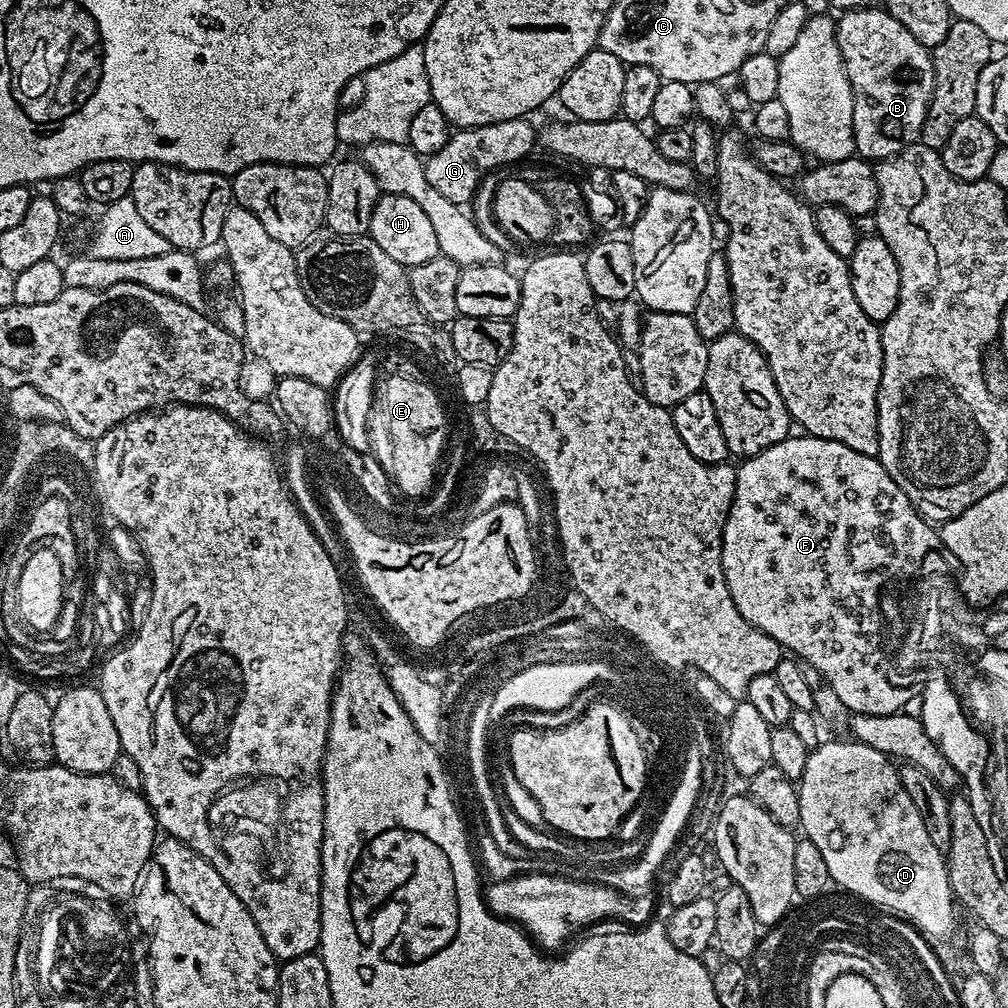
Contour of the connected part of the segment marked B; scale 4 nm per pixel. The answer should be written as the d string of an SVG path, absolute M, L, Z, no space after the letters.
M883 7L863 8L843 13L836 20L836 41L842 54L846 74L850 78L854 98L854 142L855 155L869 161L888 160L904 148L920 139L922 122L928 113L928 103L934 90L934 66L932 53L898 18L894 18Z

